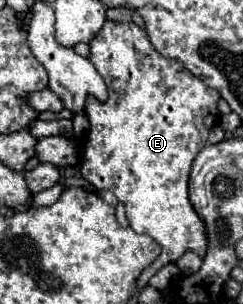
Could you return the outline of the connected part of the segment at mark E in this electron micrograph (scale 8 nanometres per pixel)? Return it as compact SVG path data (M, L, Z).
M107 20L101 32L89 42L91 56L89 60L103 76L107 88L119 96L117 104L111 110L103 110L103 104L95 98L87 100L87 118L89 118L89 134L85 136L85 154L81 160L81 176L91 182L97 190L111 190L117 200L125 204L129 226L137 234L147 234L155 242L161 244L159 258L143 270L137 280L137 286L143 288L149 278L165 264L177 262L185 252L197 252L197 256L205 258L207 252L207 236L205 236L205 222L195 212L187 184L189 184L189 170L199 154L199 150L207 144L209 130L217 124L217 102L219 92L205 86L199 78L187 72L177 60L163 58L149 42L147 34L131 24L111 22Z

